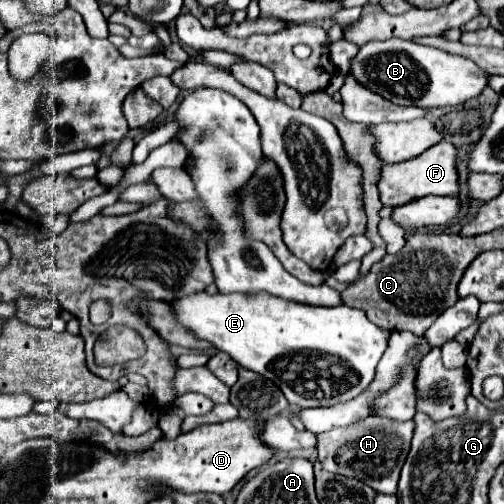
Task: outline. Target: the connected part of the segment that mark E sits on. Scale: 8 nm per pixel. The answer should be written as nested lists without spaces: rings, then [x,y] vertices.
[[[207,292],[197,296],[185,296],[175,304],[177,320],[195,332],[197,338],[209,340],[215,348],[229,352],[243,368],[253,370],[261,376],[267,376],[275,382],[289,404],[297,404],[303,408],[309,406],[333,406],[339,402],[353,400],[359,396],[373,380],[375,368],[387,350],[387,342],[391,332],[375,326],[367,320],[365,310],[349,308],[349,306],[305,306],[289,300],[279,300],[275,296],[259,294],[259,296],[243,296],[243,294],[217,294],[209,296]]]

